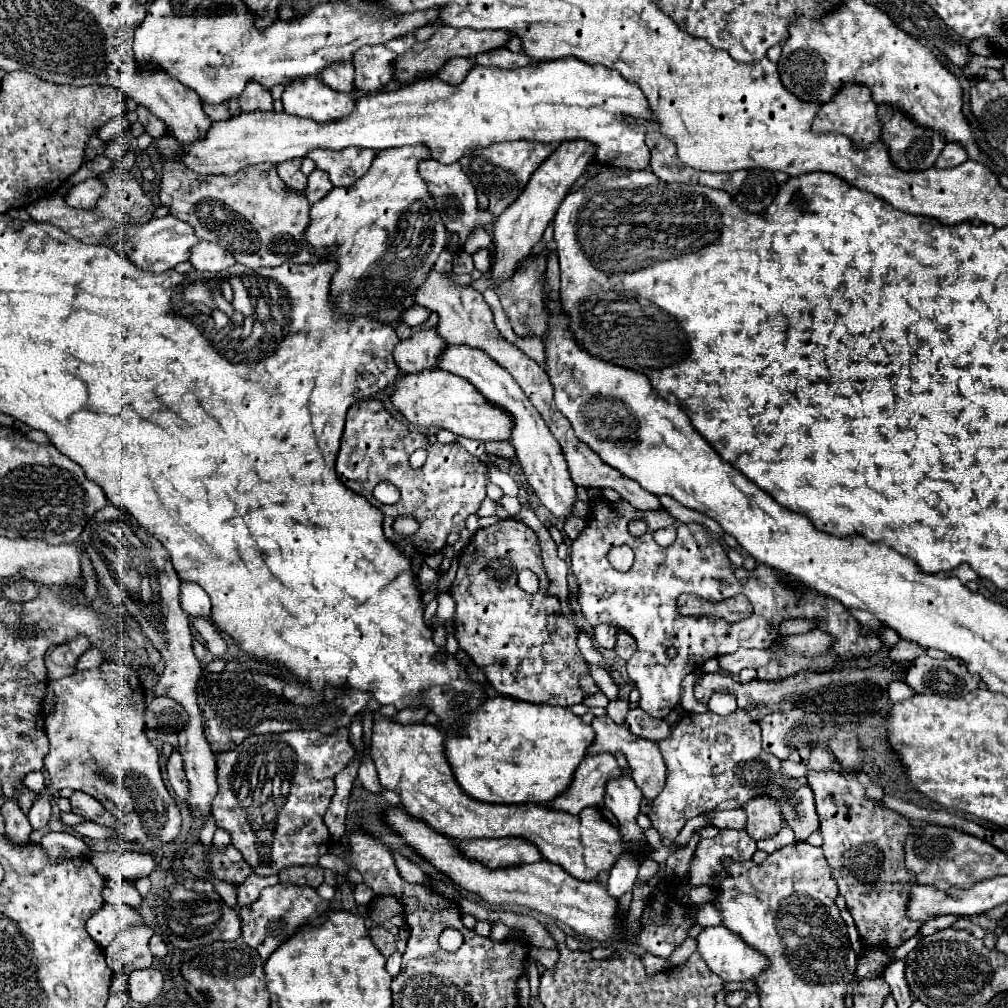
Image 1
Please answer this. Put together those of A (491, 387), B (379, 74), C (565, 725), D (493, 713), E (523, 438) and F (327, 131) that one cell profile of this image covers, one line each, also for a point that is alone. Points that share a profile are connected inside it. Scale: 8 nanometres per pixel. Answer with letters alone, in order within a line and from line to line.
A E
B
C D
F

